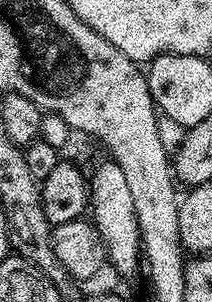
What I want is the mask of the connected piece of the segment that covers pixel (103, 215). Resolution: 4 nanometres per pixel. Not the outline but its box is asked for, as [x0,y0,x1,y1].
[89,157,143,275]

